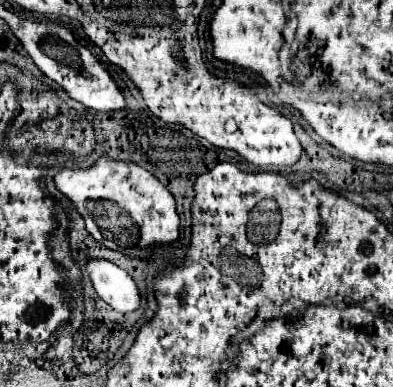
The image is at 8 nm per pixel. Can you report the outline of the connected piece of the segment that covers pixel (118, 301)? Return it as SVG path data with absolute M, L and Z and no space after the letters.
M88 258L86 268L96 294L114 310L128 314L140 306L140 292L126 270L102 258Z

